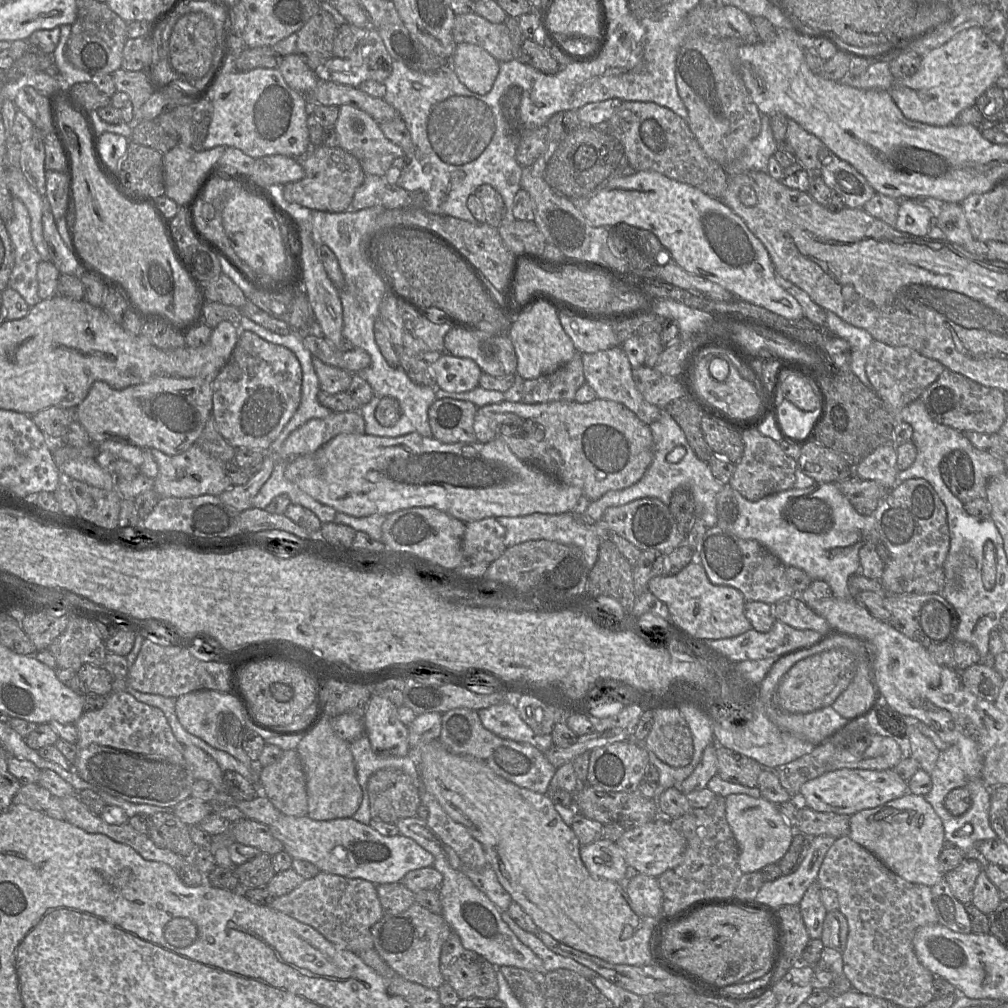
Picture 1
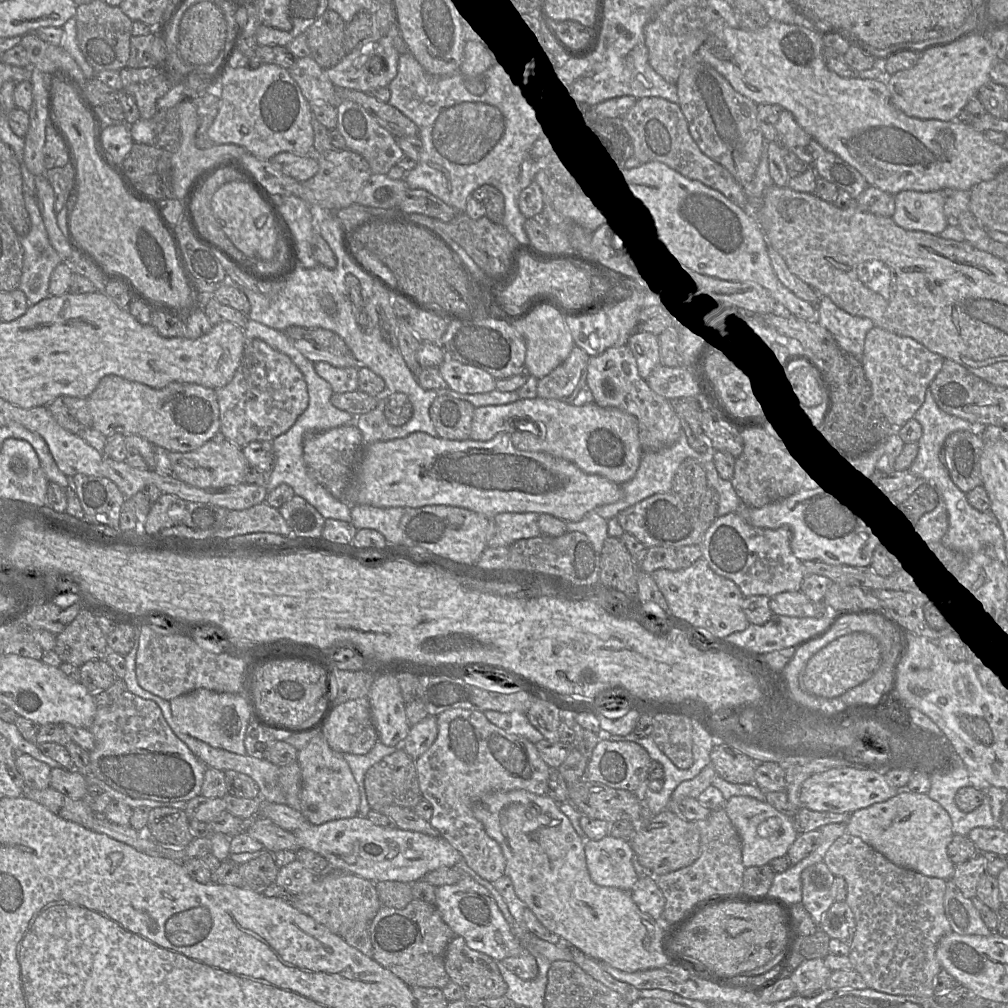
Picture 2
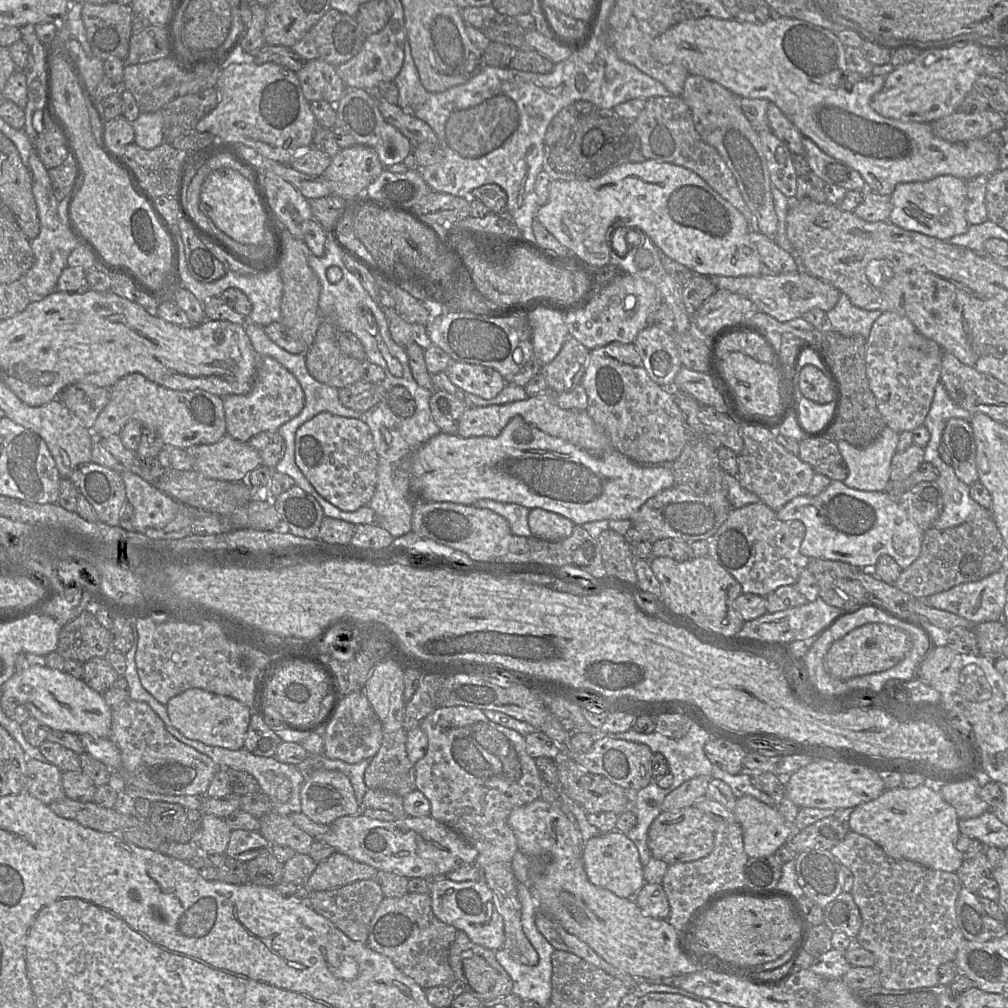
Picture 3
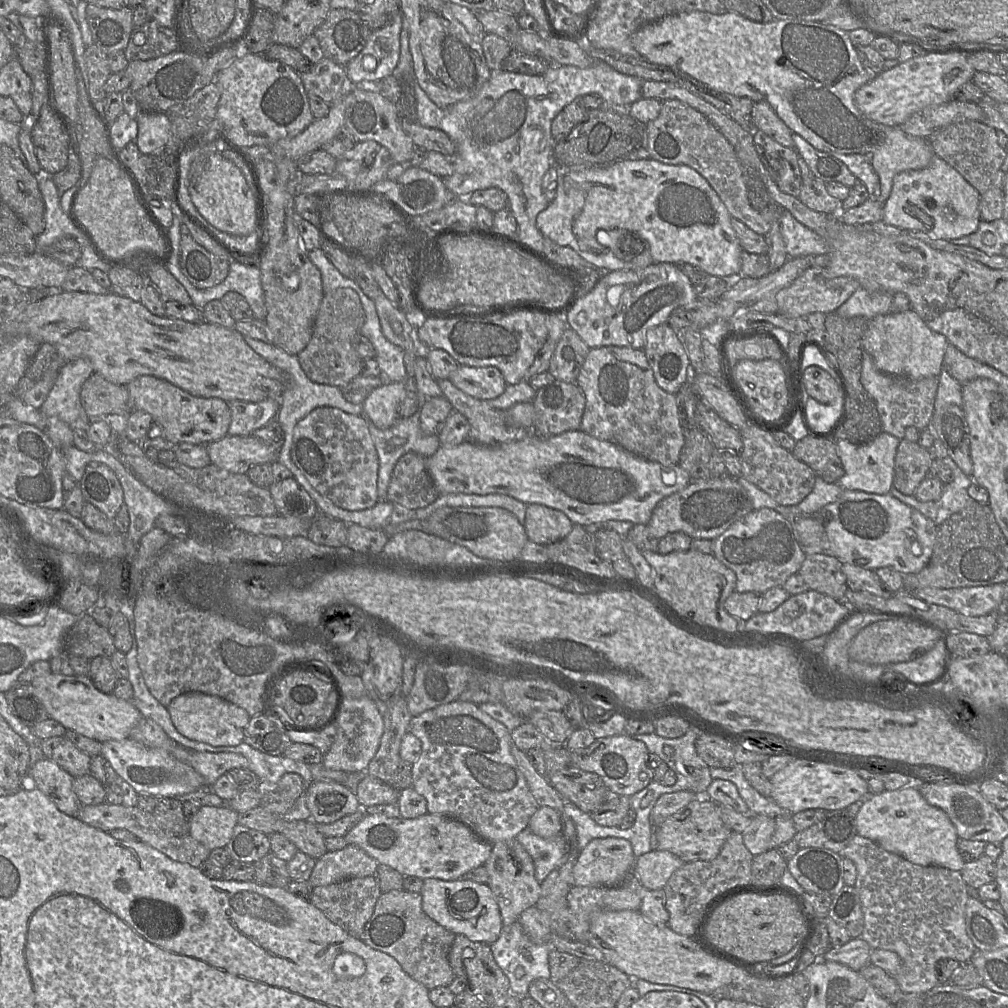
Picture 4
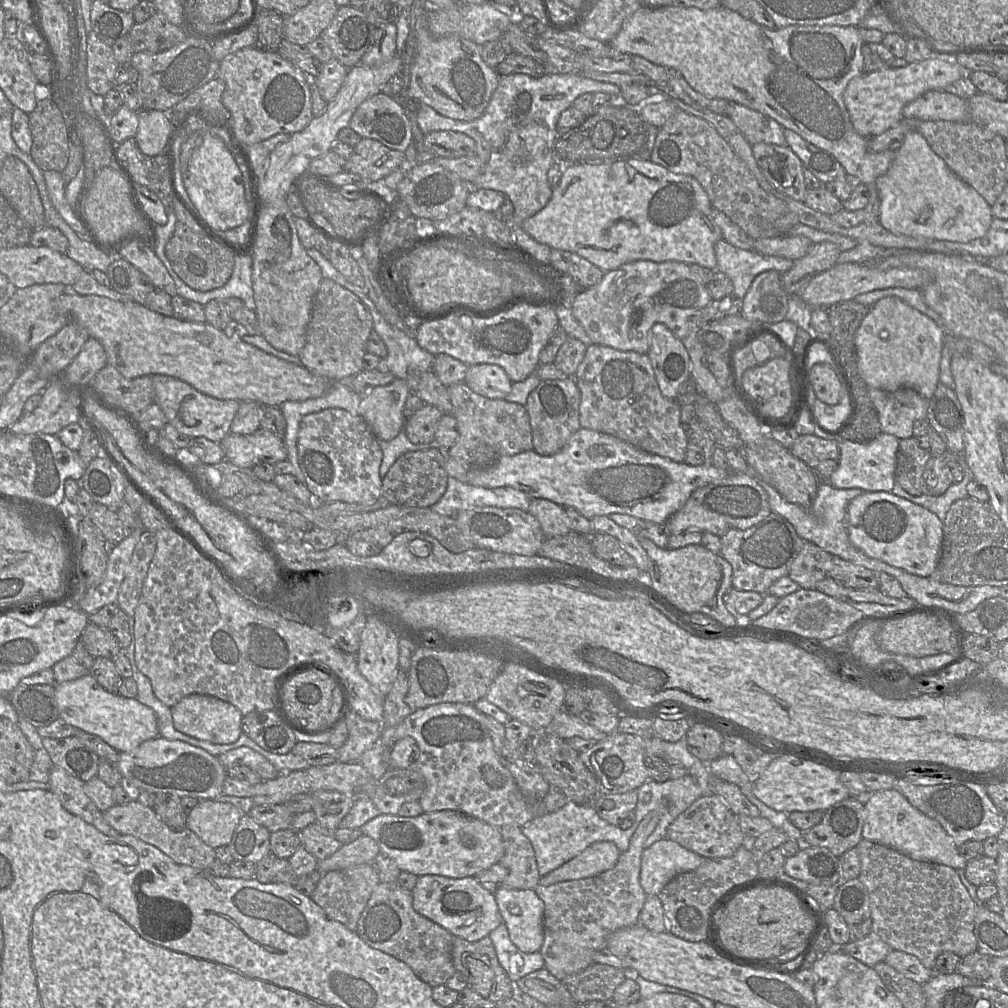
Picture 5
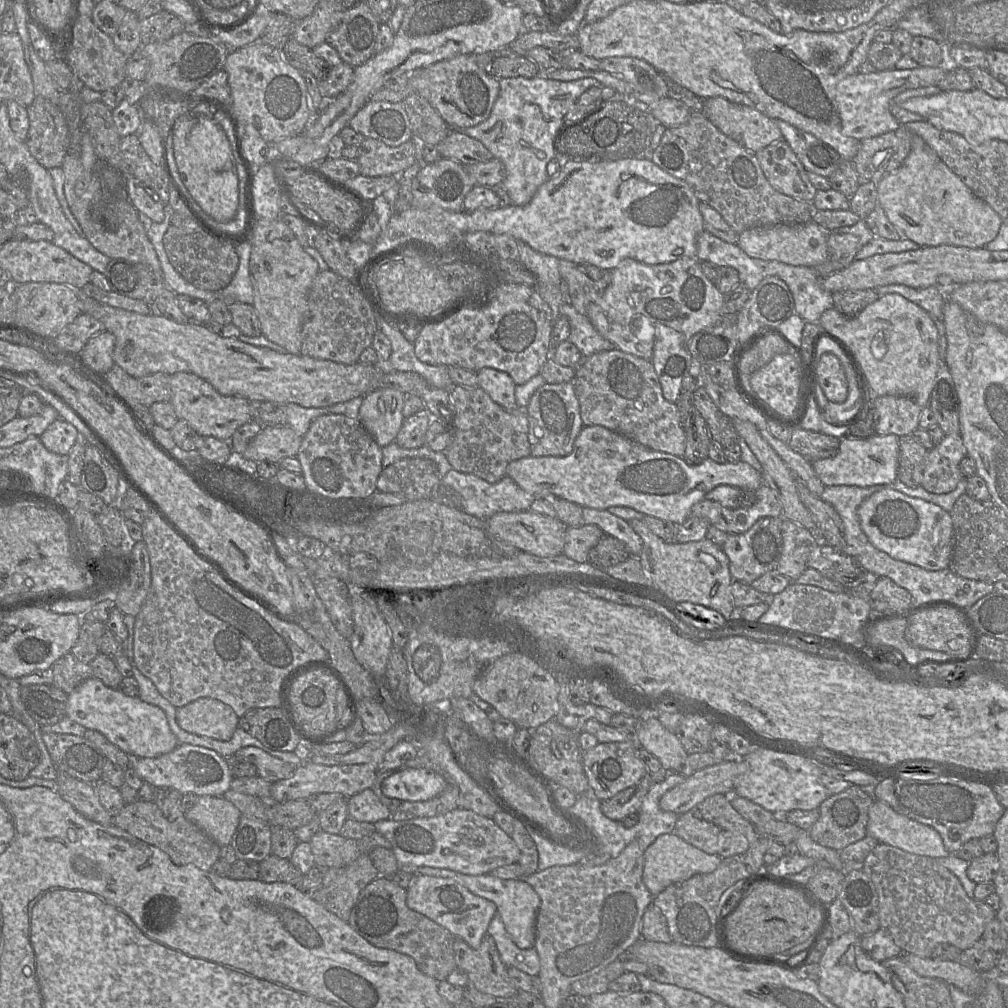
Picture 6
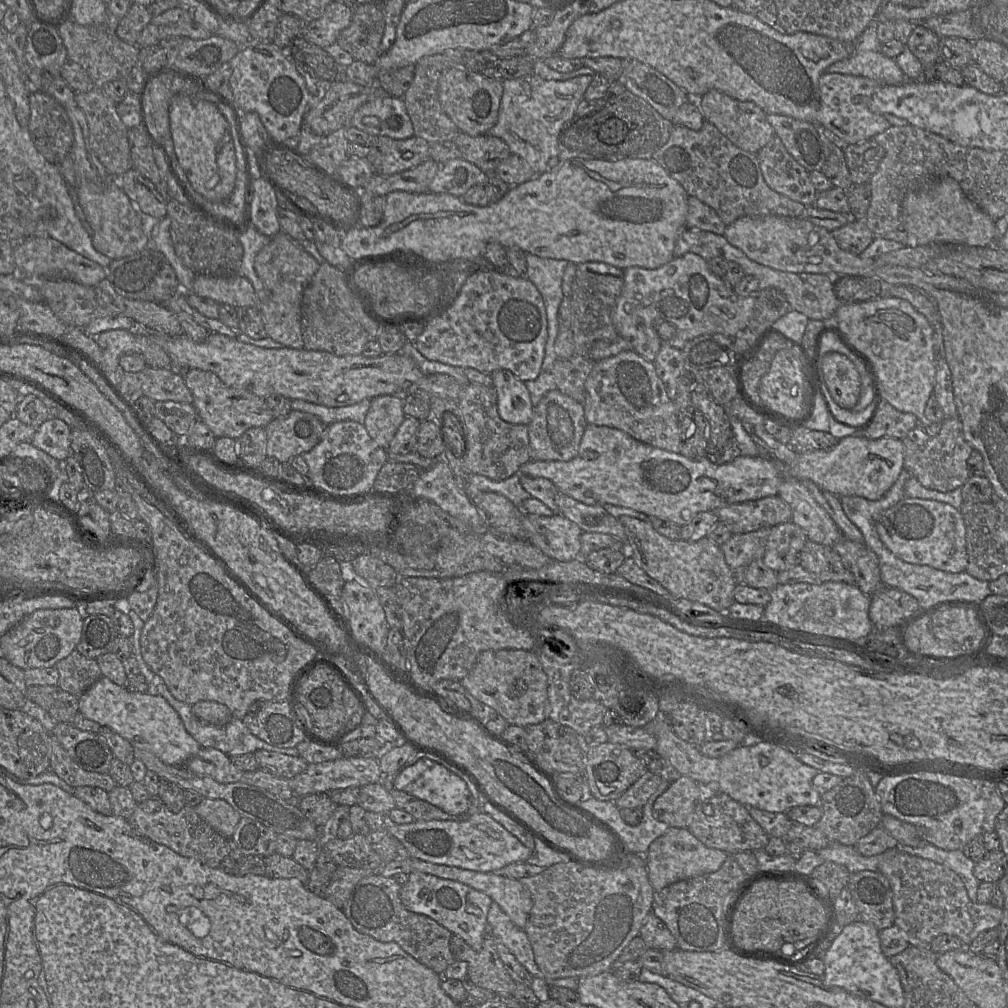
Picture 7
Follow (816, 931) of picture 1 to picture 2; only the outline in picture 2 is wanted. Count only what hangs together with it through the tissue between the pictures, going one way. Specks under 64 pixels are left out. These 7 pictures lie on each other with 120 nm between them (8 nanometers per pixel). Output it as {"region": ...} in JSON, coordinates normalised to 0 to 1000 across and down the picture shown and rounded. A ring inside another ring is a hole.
{"region":[[[816,854],[801,860],[795,867],[795,896],[810,919],[814,917],[816,908],[828,895],[828,870]]]}

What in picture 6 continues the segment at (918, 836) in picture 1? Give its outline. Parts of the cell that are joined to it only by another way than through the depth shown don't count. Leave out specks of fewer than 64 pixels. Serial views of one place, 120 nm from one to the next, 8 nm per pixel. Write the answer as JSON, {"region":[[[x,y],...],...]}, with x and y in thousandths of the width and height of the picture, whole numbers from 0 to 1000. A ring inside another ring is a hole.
{"region":[[[873,794],[862,802],[860,828],[908,848],[924,851],[942,848],[927,821],[890,807]]]}

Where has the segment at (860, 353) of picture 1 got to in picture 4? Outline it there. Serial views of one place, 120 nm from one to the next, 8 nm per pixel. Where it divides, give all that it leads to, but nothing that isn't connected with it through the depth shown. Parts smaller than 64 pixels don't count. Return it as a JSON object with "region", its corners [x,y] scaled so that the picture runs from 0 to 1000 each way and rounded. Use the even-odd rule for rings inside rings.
{"region":[[[852,286],[828,311],[838,315],[856,313],[863,317],[871,313],[884,311],[886,295],[887,292],[860,290]]]}

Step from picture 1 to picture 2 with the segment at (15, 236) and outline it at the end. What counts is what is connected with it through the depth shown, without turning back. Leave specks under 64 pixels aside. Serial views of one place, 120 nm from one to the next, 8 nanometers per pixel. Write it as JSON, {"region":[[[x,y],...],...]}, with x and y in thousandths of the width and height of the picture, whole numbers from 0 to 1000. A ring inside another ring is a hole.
{"region":[[[24,191],[24,200],[31,226],[27,233],[20,235],[23,264],[18,286],[26,293],[29,305],[50,294],[51,272],[63,258],[50,242],[36,195]]]}

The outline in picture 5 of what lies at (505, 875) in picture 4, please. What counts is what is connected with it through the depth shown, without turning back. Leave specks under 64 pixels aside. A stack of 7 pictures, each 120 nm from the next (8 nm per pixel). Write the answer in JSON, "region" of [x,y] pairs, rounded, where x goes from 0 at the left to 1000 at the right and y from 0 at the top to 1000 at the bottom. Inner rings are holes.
{"region":[[[500,818],[496,821],[501,846],[494,855],[504,863],[504,868],[494,878],[503,882],[530,882],[535,877],[531,845],[518,820]]]}

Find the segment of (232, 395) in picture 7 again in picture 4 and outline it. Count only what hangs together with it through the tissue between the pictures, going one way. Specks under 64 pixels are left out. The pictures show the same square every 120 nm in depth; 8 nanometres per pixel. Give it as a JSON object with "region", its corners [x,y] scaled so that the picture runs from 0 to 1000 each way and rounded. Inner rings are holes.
{"region":[[[149,372],[134,375],[125,382],[129,395],[129,408],[142,407],[164,427],[171,439],[205,441],[226,432],[230,418],[226,399],[218,395],[194,394],[169,379]]]}

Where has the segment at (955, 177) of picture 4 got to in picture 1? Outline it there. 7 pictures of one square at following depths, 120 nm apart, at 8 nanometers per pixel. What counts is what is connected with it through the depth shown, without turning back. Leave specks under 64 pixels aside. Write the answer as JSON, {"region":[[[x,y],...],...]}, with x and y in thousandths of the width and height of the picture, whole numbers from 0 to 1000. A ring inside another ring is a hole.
{"region":[[[906,197],[892,199],[889,228],[906,234],[918,235],[926,221],[927,215],[923,208],[911,199]]]}

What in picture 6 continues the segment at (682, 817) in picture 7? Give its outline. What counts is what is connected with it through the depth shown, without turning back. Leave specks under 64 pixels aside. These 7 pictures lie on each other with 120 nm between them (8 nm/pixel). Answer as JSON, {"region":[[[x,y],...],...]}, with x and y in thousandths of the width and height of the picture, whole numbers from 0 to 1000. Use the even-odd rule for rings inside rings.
{"region":[[[731,752],[724,755],[716,755],[682,770],[680,774],[663,784],[654,794],[654,801],[661,806],[668,806],[677,809],[683,806],[691,798],[708,788],[727,788],[729,773],[742,764],[742,758],[738,752]]]}

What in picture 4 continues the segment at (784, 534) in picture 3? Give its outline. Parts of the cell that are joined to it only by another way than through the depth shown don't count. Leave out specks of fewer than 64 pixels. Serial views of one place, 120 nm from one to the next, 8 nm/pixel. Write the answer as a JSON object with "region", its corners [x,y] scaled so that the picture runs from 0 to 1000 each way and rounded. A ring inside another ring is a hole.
{"region":[[[756,504],[729,517],[714,532],[706,537],[707,551],[730,570],[729,586],[733,588],[749,587],[757,589],[768,582],[776,582],[780,575],[791,569],[800,554],[800,550],[790,536],[783,517],[767,505]]]}

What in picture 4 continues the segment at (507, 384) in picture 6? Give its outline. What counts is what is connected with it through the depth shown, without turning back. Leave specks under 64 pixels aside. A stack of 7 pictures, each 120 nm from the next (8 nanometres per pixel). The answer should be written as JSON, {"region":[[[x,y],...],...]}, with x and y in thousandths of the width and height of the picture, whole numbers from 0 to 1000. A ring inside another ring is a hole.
{"region":[[[455,362],[445,377],[461,391],[475,397],[495,394],[503,383],[495,366],[485,364],[466,364]]]}

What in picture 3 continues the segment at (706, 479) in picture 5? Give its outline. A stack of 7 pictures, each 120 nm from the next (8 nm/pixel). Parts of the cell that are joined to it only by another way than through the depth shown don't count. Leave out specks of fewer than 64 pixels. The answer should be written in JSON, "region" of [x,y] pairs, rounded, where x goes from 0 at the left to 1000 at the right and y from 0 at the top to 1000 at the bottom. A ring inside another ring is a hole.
{"region":[[[511,413],[504,422],[498,427],[498,429],[492,434],[466,434],[458,435],[453,431],[441,431],[436,430],[432,432],[423,439],[421,439],[411,450],[408,452],[407,462],[407,482],[408,487],[414,490],[418,496],[426,498],[448,498],[459,501],[469,501],[476,495],[488,495],[500,499],[511,499],[518,501],[522,504],[537,504],[543,507],[547,507],[560,512],[566,516],[570,521],[578,521],[587,517],[595,516],[618,516],[627,515],[634,504],[645,494],[653,490],[654,488],[666,484],[670,481],[669,470],[665,461],[636,461],[613,446],[607,444],[601,446],[598,450],[584,449],[569,440],[547,433],[539,428],[533,426],[530,423],[523,421],[518,414]],[[514,425],[525,425],[528,430],[528,436],[523,439],[513,439],[509,435],[509,430]]]}

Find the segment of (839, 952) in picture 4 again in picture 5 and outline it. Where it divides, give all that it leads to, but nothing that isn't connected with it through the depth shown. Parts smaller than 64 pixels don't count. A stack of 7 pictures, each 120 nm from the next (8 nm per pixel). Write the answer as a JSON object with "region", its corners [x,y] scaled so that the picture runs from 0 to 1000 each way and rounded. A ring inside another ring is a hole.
{"region":[[[865,925],[855,932],[844,932],[840,937],[830,940],[862,959],[877,953],[878,949],[886,942]]]}

